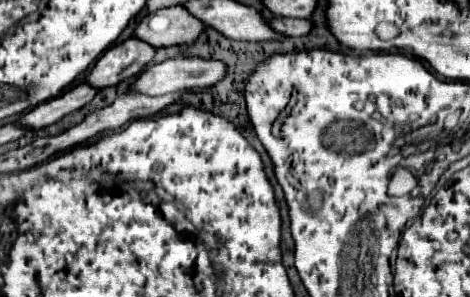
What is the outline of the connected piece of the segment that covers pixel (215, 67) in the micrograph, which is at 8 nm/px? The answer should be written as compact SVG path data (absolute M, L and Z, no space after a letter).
M176 57L142 71L134 91L146 95L166 95L190 87L212 87L228 73L228 65L218 59Z

